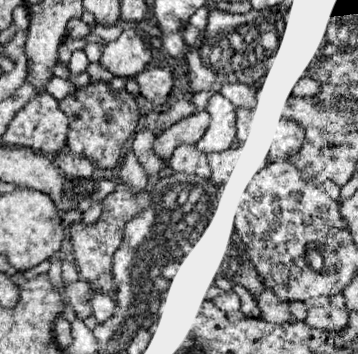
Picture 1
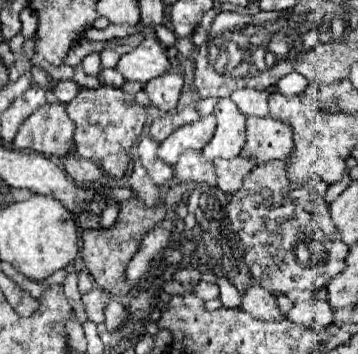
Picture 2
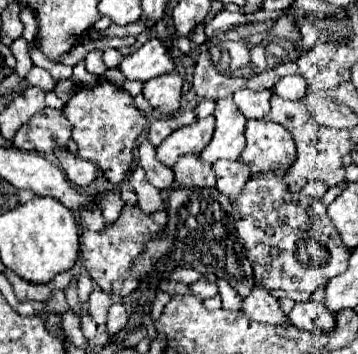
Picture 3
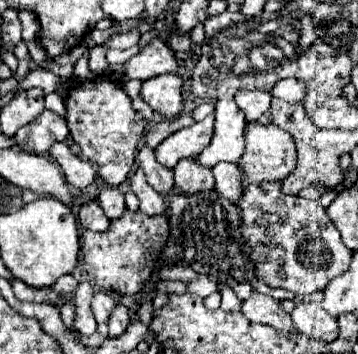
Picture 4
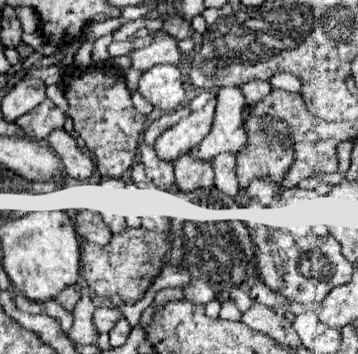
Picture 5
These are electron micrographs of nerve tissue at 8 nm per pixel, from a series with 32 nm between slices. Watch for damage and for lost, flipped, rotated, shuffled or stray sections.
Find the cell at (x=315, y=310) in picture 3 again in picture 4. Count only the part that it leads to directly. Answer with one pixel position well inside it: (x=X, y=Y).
(x=311, y=320)

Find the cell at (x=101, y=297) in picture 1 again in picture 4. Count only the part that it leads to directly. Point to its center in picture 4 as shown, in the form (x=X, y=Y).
(x=120, y=318)

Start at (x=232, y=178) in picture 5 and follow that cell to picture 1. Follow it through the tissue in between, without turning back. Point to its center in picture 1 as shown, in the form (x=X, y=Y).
(x=222, y=165)

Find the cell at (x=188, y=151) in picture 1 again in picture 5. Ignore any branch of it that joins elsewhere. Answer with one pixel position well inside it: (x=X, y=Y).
(x=189, y=175)

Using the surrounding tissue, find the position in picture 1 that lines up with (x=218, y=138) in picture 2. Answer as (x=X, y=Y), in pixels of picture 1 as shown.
(x=210, y=134)

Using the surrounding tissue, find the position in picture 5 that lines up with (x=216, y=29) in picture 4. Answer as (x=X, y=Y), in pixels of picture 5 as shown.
(x=216, y=18)

